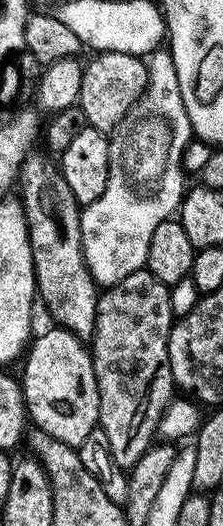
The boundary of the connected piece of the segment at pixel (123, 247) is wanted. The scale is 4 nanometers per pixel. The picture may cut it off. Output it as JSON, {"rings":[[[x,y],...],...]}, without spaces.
{"rings":[[[166,48],[156,49],[145,59],[145,64],[148,72],[146,91],[108,134],[108,184],[104,184],[100,200],[81,211],[82,251],[86,257],[86,267],[89,268],[94,281],[102,288],[114,286],[124,280],[124,276],[145,267],[152,232],[156,232],[161,222],[175,217],[184,197],[184,166],[179,159],[183,157],[183,148],[189,146],[192,141],[192,127],[186,105],[180,96],[176,64]]]}

